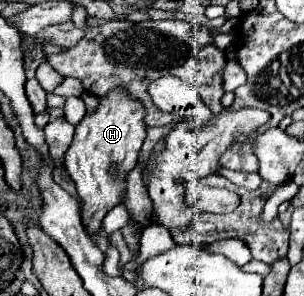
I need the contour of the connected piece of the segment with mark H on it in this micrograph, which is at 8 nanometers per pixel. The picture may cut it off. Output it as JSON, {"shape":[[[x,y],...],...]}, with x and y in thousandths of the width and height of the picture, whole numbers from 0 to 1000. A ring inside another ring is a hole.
{"shape":[[[401,301],[362,307],[349,328],[329,328],[329,355],[309,382],[289,382],[263,422],[250,422],[243,476],[217,510],[211,564],[237,611],[250,618],[257,666],[270,679],[270,760],[289,794],[322,794],[349,720],[408,686],[414,659],[414,598],[447,564],[447,537],[480,463],[474,422],[474,361],[461,341],[401,321]],[[382,571],[382,598],[362,578]]]}

